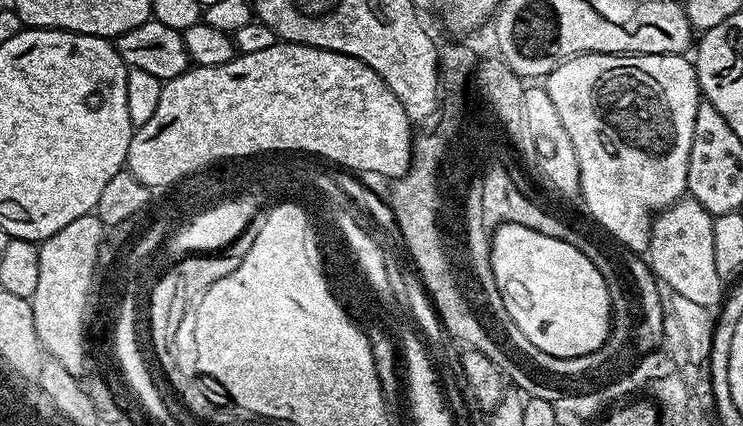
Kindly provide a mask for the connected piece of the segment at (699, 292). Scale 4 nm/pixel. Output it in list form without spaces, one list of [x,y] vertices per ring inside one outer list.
[[[681,198],[665,208],[652,221],[652,237],[648,243],[646,260],[657,281],[671,293],[715,309],[726,295],[725,281],[718,278],[714,266],[714,217],[698,201]]]

